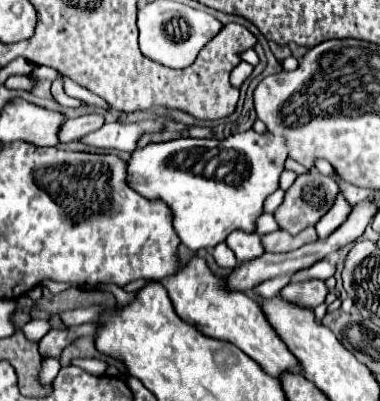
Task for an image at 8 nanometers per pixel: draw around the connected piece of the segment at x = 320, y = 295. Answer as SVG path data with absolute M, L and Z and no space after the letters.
M309 279L309 281L299 281L299 283L289 283L283 291L281 297L301 305L301 307L309 307L315 309L317 305L321 305L327 297L329 289L325 285L325 281L321 279Z

